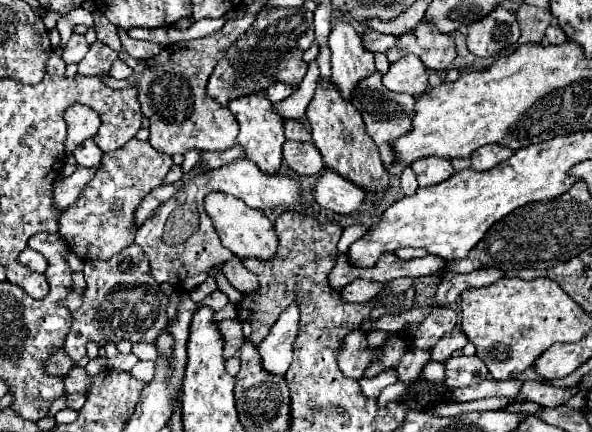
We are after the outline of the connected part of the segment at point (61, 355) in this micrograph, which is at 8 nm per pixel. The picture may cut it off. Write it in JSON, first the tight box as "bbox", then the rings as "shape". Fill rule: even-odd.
{"bbox":[46,349,74,377],"shape":[[[60,349],[58,353],[54,353],[54,355],[48,359],[46,369],[48,369],[50,375],[60,375],[60,377],[64,377],[64,375],[70,371],[72,365],[74,365],[74,363],[68,359],[68,355]]]}

